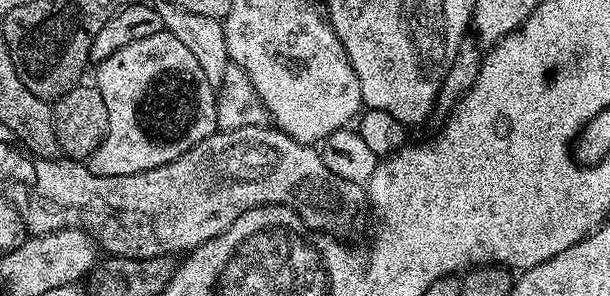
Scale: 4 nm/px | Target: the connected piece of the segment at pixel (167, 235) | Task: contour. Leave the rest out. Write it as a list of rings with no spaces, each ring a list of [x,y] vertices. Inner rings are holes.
[[[247,126],[237,130],[217,129],[215,134],[206,136],[194,144],[194,148],[170,160],[168,164],[126,176],[100,178],[92,174],[83,161],[67,156],[41,157],[35,163],[36,191],[32,194],[32,203],[23,211],[23,221],[33,235],[49,234],[55,230],[85,230],[105,255],[117,258],[183,255],[195,250],[206,240],[226,232],[226,228],[230,228],[230,224],[234,224],[242,212],[255,207],[250,188],[250,158],[252,150],[258,150],[258,136],[264,136],[267,130],[264,126]]]

